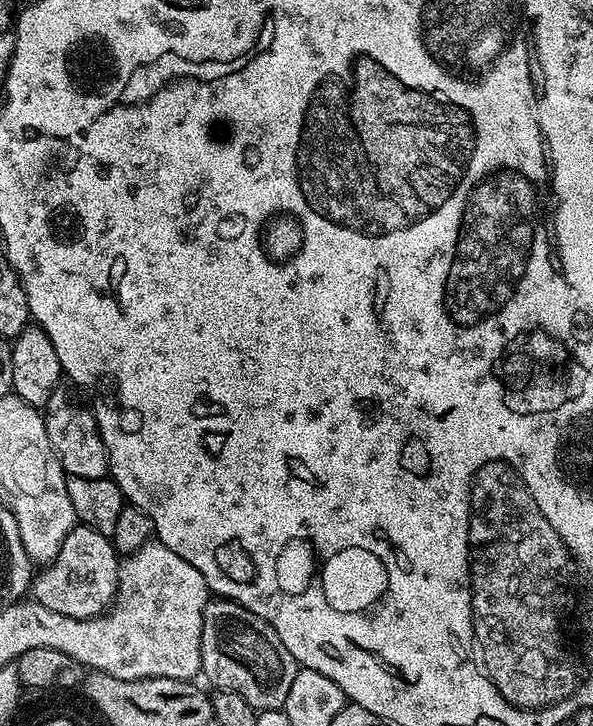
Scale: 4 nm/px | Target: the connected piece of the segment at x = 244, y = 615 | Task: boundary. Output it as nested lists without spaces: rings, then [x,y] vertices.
[[[209,599],[202,618],[202,658],[200,671],[213,689],[225,688],[242,694],[257,710],[280,710],[290,694],[298,665],[296,659],[282,646],[282,638],[258,614],[250,614],[232,600]]]

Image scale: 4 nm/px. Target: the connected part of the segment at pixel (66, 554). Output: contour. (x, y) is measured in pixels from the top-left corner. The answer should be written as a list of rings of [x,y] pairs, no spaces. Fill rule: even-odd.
[[[72,528],[60,543],[56,557],[35,573],[30,585],[31,599],[54,614],[66,614],[66,618],[89,620],[102,616],[118,595],[120,562],[121,557],[109,537],[93,528]]]

